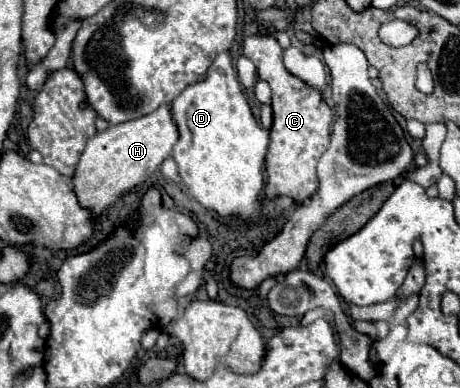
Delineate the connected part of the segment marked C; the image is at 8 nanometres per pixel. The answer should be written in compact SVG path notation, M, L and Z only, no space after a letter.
M257 39L247 47L245 53L257 65L259 79L267 81L273 89L273 103L271 103L273 105L273 127L271 127L271 151L269 151L269 159L267 159L267 187L265 187L265 193L267 193L267 197L289 195L295 201L303 201L303 199L311 197L317 191L315 167L317 167L319 157L325 153L325 149L329 145L331 125L333 125L333 111L323 101L323 97L317 89L307 87L303 81L299 81L299 77L291 75L285 69L281 53L279 51L275 53L275 41L273 39Z

